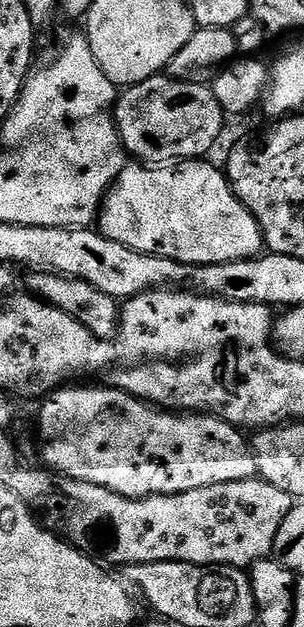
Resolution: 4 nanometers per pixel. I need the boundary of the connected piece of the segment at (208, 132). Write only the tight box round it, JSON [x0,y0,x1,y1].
[114,73,224,165]

